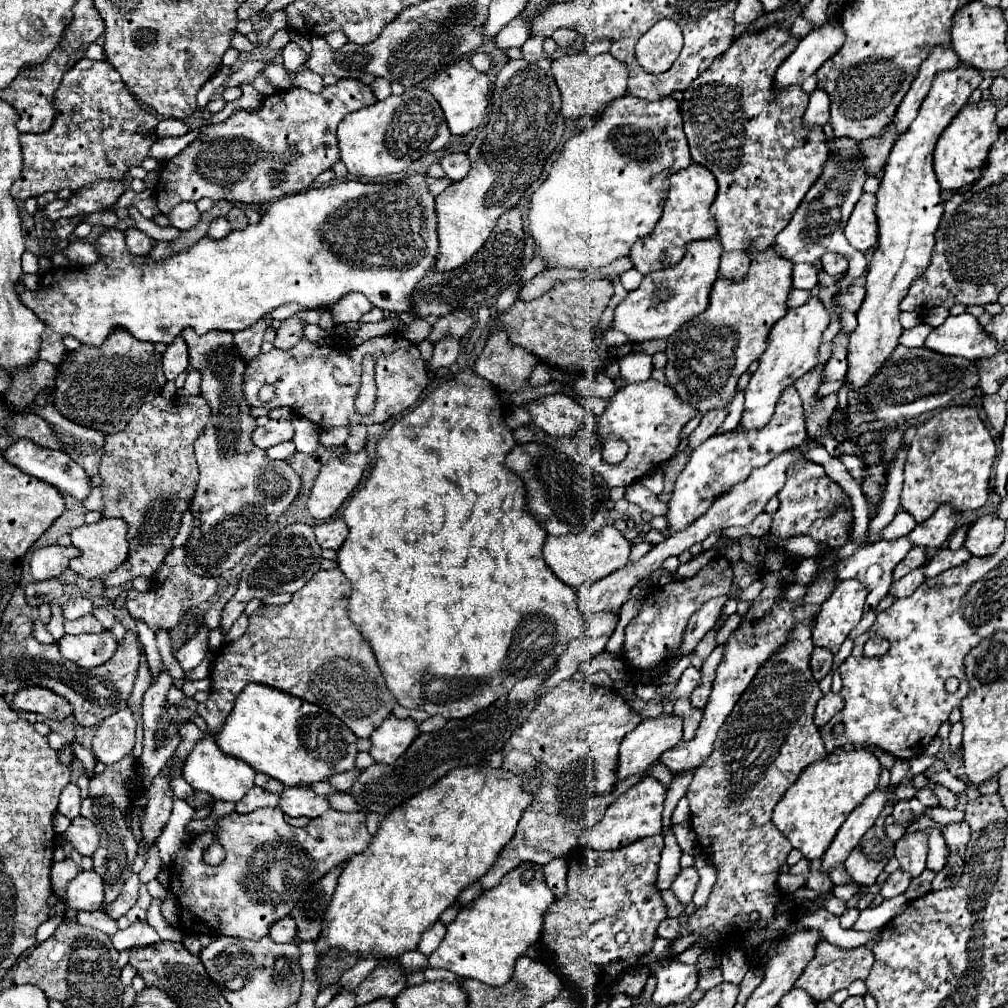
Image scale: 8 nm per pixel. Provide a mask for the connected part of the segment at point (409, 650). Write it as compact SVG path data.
M464 368L452 380L440 384L434 392L430 392L418 404L418 408L390 426L386 436L378 442L376 462L364 488L360 488L344 508L342 518L348 524L350 534L338 550L338 568L346 574L352 586L350 618L358 632L370 642L376 662L382 668L380 672L384 674L386 686L396 696L400 706L418 708L428 712L430 716L440 714L446 720L466 718L482 708L488 708L492 702L512 690L514 682L534 674L546 674L566 650L568 642L584 630L586 616L578 608L576 590L552 576L550 568L542 560L546 530L524 508L524 484L502 464L504 456L510 448L514 448L514 444L516 442L512 438L512 430L504 424L498 388L474 374L470 368Z

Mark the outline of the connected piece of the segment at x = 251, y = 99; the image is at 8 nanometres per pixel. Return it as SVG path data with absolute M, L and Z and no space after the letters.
M242 84L240 88L242 88L242 96L240 96L238 100L234 100L234 102L226 102L224 110L212 114L212 116L208 118L208 122L222 122L222 120L226 120L228 116L232 116L236 110L256 112L256 110L260 108L264 96L262 96L260 92L256 92L256 90L252 88L252 84Z

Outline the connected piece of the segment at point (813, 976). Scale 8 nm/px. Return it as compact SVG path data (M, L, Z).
M822 938L816 944L814 958L806 964L804 972L800 974L798 982L794 982L794 986L800 986L802 990L806 990L816 1002L824 1002L836 990L848 988L850 982L854 982L858 978L866 980L872 962L874 962L874 954L872 954L872 950L868 946L858 946L858 948L852 948L852 950L844 950L844 948L838 948L838 946L834 946L834 944L830 944L828 940Z

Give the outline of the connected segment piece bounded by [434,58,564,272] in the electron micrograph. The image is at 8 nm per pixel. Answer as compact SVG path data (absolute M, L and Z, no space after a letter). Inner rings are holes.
M524 58L508 60L496 76L492 94L490 94L490 120L486 128L482 128L468 150L468 158L472 168L466 178L452 182L438 198L436 198L436 214L438 214L438 240L440 250L436 256L436 272L448 272L462 264L466 264L486 242L498 218L526 192L526 188L538 180L546 158L558 146L564 134L564 116L560 114L560 92L550 72L552 58L542 58L536 64Z

